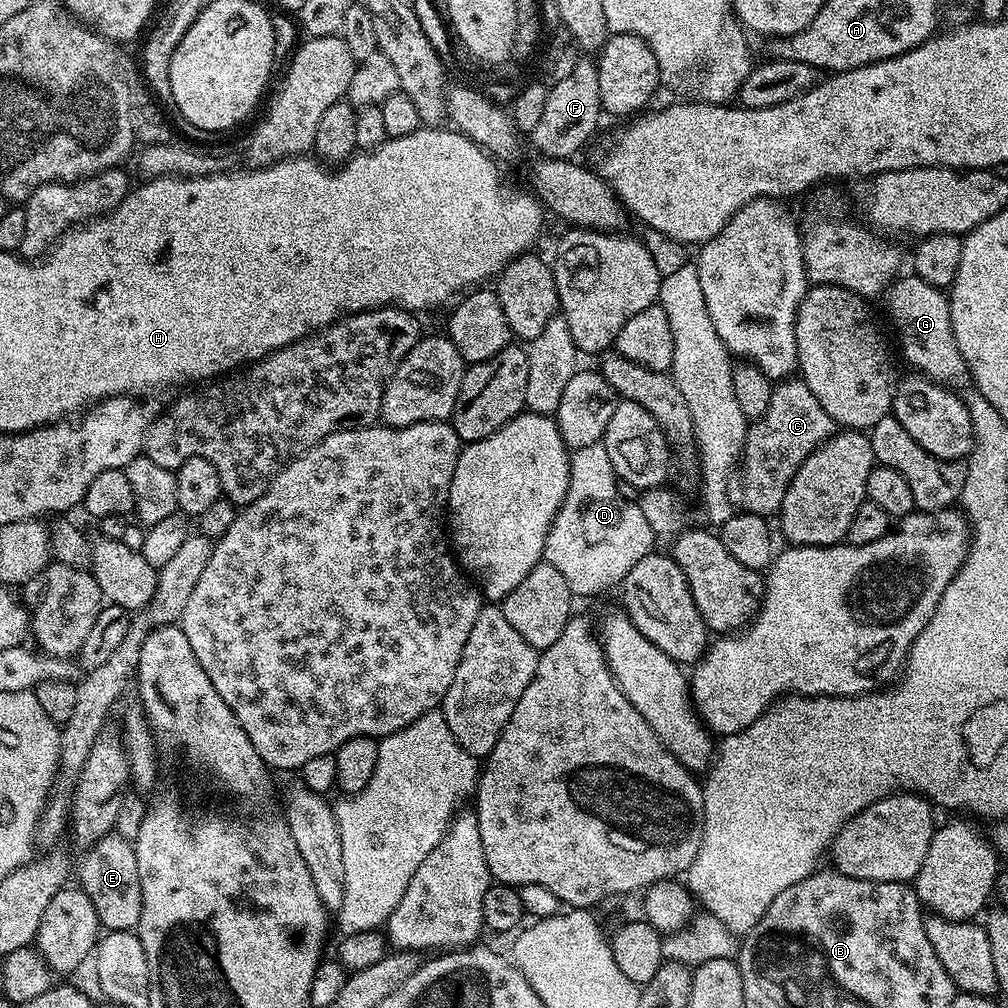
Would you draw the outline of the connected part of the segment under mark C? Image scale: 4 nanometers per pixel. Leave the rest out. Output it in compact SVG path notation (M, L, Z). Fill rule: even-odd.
M800 378L779 381L772 389L766 414L762 414L762 418L748 429L742 457L744 485L740 488L740 500L738 496L739 507L765 518L771 517L771 512L772 515L779 513L786 490L804 459L819 444L825 444L837 428L838 425L814 398L804 381Z

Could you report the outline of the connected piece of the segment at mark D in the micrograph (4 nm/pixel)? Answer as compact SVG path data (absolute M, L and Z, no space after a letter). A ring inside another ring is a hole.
M602 442L575 449L568 461L570 482L566 486L566 498L562 498L562 506L546 534L543 563L561 572L573 597L600 596L610 591L615 584L616 587L623 585L626 574L634 570L634 562L642 562L642 558L651 554L657 547L658 538L646 523L639 503L635 499L627 500L620 493L621 485L614 470L614 462L610 462L610 454L606 454L606 446Z

